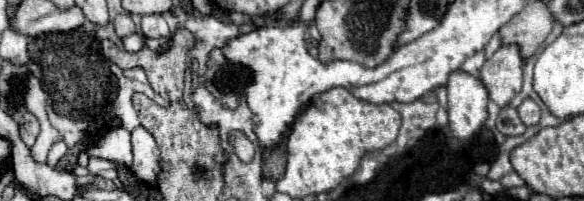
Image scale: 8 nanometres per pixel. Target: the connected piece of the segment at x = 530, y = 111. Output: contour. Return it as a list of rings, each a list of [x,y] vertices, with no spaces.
[[[524,99],[520,105],[518,105],[518,115],[522,119],[524,125],[538,125],[540,121],[540,107],[532,101],[532,99]]]

